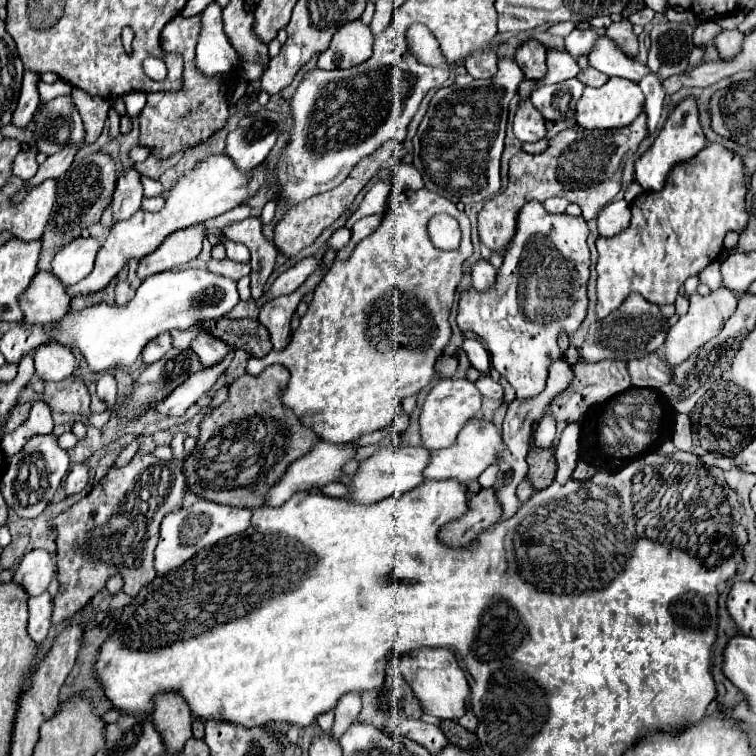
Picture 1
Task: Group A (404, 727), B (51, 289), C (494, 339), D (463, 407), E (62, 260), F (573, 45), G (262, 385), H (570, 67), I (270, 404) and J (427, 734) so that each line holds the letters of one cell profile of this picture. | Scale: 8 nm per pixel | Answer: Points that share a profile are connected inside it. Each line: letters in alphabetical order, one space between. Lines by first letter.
A J
B
C
D
E
F
G I
H

